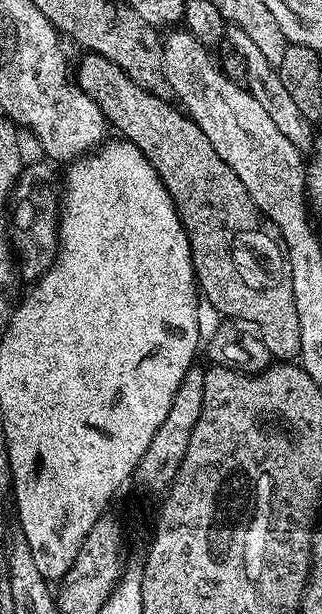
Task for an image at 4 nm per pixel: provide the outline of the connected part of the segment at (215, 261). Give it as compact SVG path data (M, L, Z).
M85 53L82 56L82 59L77 63L77 67L75 63L75 81L81 86L83 93L87 93L87 97L91 97L101 107L101 112L104 113L108 126L112 130L114 127L117 130L116 134L120 138L134 143L143 153L143 157L147 157L147 161L151 161L155 173L161 178L167 193L173 199L173 204L179 213L183 229L189 238L193 272L197 278L197 285L204 302L206 299L221 314L221 317L224 317L226 320L240 321L252 325L257 334L260 335L263 345L267 345L270 356L274 360L296 360L301 354L299 349L299 313L295 313L295 297L291 293L291 265L289 264L289 258L285 255L285 242L279 233L279 229L257 208L255 201L251 201L251 193L247 193L247 189L243 189L243 181L239 181L239 177L235 177L235 169L231 169L231 165L227 165L227 161L223 161L223 157L219 157L219 153L215 153L215 145L211 145L211 141L207 141L207 133L203 133L203 129L199 129L199 125L195 125L195 121L189 118L184 110L181 110L166 99L160 99L157 95L150 95L147 89L143 89L143 85L131 81L131 77L127 77L125 70L119 65L115 65L115 61L107 61L107 57L92 53Z

